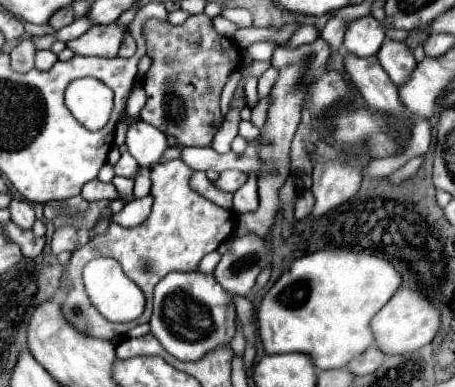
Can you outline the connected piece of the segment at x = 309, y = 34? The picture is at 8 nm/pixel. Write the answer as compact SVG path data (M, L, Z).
M302 26L302 28L290 38L290 42L288 42L286 46L298 48L298 46L302 46L302 44L310 44L310 42L318 40L318 36L320 36L320 32L318 32L316 26Z

